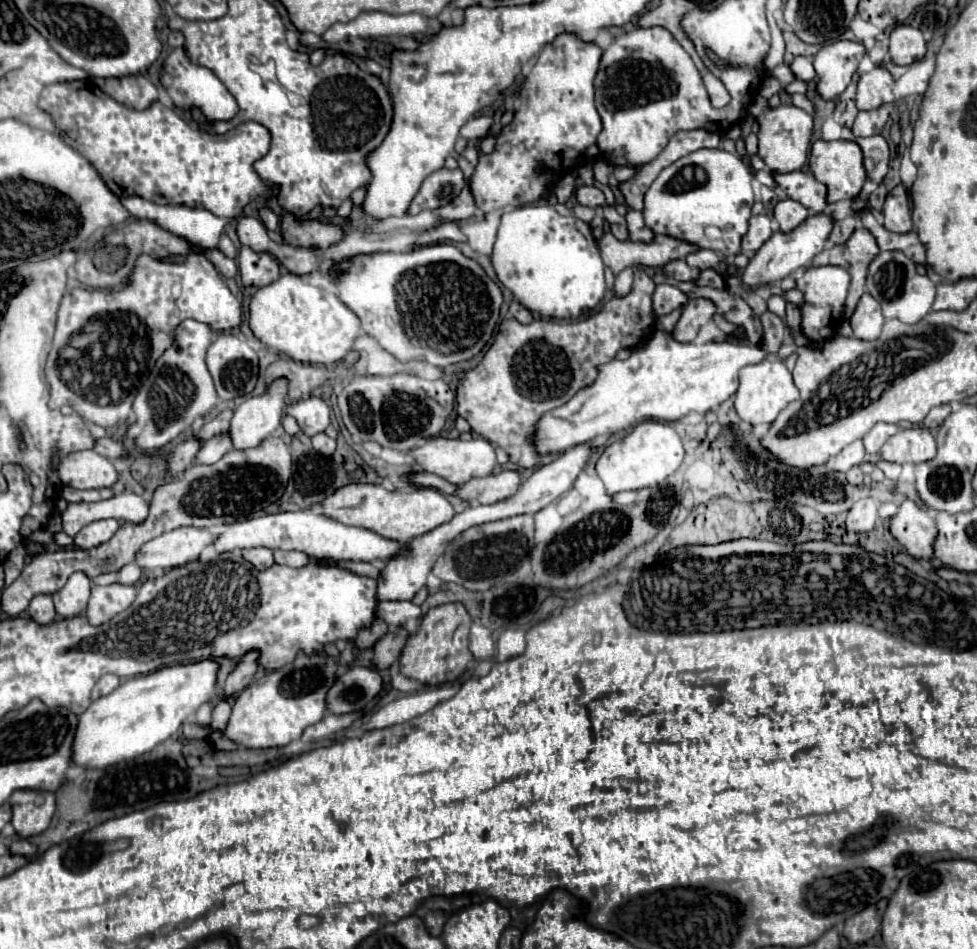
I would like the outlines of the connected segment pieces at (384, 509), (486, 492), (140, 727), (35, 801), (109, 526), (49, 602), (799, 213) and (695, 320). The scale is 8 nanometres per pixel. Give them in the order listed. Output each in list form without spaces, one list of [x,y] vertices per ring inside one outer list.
[[[345,485],[323,501],[323,513],[345,525],[355,525],[371,529],[381,537],[407,543],[427,531],[437,529],[443,523],[449,523],[455,517],[453,505],[447,497],[435,489],[417,489],[417,491],[385,491],[381,485]]]
[[[501,471],[499,475],[489,475],[481,479],[471,479],[457,487],[455,495],[463,501],[473,501],[473,505],[491,505],[511,497],[519,487],[519,473]]]
[[[213,659],[193,665],[163,667],[149,675],[133,677],[113,693],[99,697],[79,715],[71,747],[71,763],[77,767],[103,769],[117,761],[131,761],[133,757],[151,751],[157,743],[171,737],[203,703],[215,697],[217,667],[217,661]]]
[[[13,793],[9,797],[11,803],[11,825],[15,833],[23,839],[43,833],[49,827],[49,821],[55,811],[55,795],[53,793]]]
[[[113,519],[93,521],[93,525],[85,525],[85,529],[81,529],[81,533],[75,535],[75,547],[93,549],[109,541],[117,529],[119,529],[119,521],[113,521]]]
[[[37,595],[33,597],[27,615],[37,623],[37,625],[51,625],[55,621],[55,609],[53,609],[53,599],[51,595]]]
[[[785,199],[785,201],[779,201],[775,205],[775,219],[779,223],[779,231],[781,233],[791,233],[795,227],[799,227],[807,217],[809,217],[809,211],[793,201],[793,199]]]
[[[695,297],[689,299],[687,305],[681,311],[681,317],[673,329],[673,339],[687,343],[693,341],[699,333],[699,329],[713,319],[713,315],[717,313],[717,307],[711,299],[703,299],[703,297]]]

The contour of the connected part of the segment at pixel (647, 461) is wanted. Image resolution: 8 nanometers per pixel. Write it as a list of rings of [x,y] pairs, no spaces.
[[[643,421],[627,437],[611,443],[597,461],[597,473],[605,483],[605,489],[615,495],[621,491],[635,491],[643,487],[653,487],[673,475],[683,461],[681,437],[669,423],[663,421]]]

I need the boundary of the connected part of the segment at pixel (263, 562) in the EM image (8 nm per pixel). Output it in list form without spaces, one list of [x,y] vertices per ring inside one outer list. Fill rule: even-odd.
[[[257,547],[257,549],[243,549],[243,557],[253,563],[253,567],[257,569],[269,569],[275,559],[273,559],[273,551],[265,549],[265,547]]]

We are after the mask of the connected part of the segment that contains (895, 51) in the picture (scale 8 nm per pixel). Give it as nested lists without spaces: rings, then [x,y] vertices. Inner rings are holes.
[[[899,25],[891,31],[889,53],[893,63],[911,65],[919,61],[925,55],[925,51],[927,51],[927,45],[919,29],[913,29],[911,25]]]

